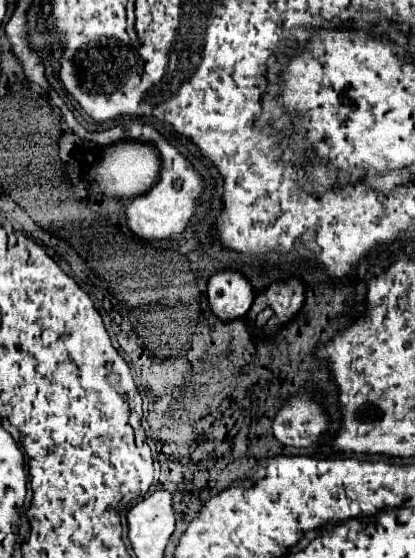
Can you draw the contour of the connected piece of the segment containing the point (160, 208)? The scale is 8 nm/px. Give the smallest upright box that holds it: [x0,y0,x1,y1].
[126,124,206,242]

